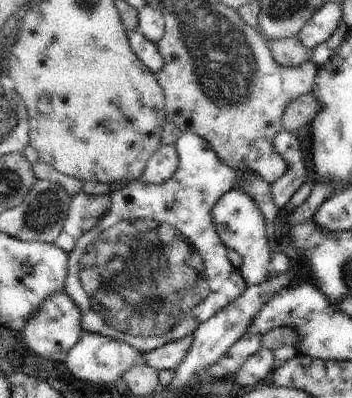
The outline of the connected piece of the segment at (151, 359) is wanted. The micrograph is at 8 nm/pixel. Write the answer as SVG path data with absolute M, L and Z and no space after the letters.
M193 335L183 337L181 341L167 343L155 351L141 353L141 357L135 361L135 365L149 365L149 367L157 369L157 373L159 371L175 371L181 365L181 361L185 359L191 343L193 343Z

